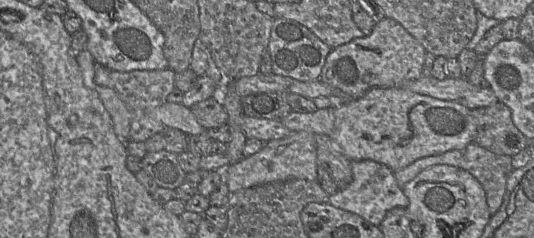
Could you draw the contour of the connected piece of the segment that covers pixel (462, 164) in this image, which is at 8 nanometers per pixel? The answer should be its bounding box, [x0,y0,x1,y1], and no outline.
[394,142,514,215]

